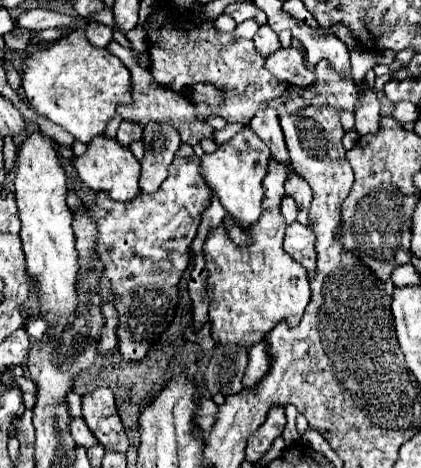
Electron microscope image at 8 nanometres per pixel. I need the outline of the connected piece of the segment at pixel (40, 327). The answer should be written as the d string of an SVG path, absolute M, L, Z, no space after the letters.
M27 318L25 320L25 330L29 336L33 336L35 340L43 338L43 332L47 328L47 322L43 318Z

